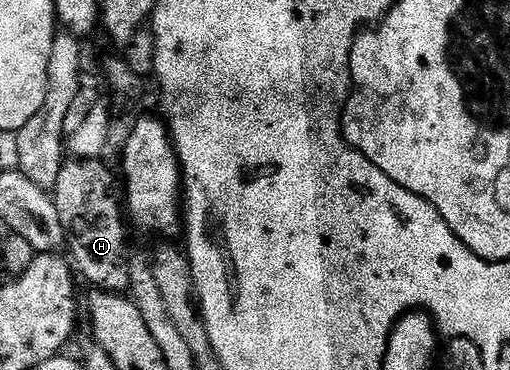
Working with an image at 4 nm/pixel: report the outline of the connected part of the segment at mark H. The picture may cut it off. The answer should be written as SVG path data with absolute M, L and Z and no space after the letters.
M64 160L61 175L53 190L57 215L61 215L61 227L65 234L66 244L71 245L70 260L89 284L104 293L126 294L131 288L129 267L131 259L127 249L127 229L123 226L125 213L121 201L111 194L115 181L102 160L81 161Z

